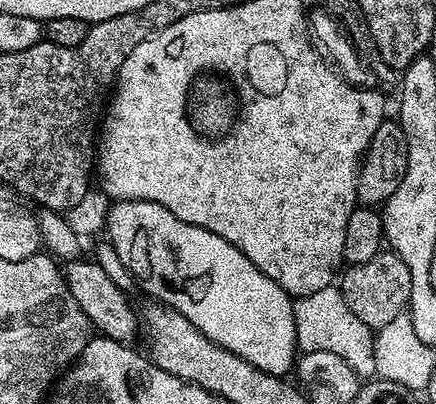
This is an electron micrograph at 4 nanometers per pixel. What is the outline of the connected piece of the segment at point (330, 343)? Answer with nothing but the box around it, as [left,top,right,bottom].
[294,285,375,380]

